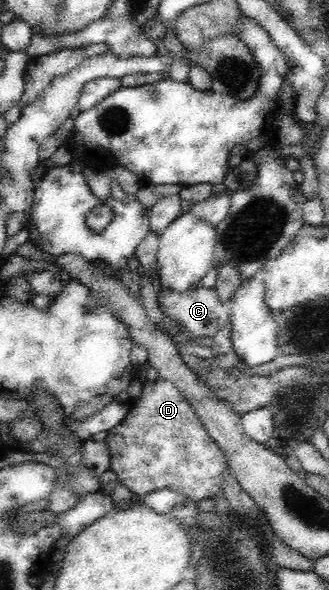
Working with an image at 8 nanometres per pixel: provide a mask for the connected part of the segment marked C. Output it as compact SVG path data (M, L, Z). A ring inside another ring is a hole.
M158 283L157 289L161 311L175 323L180 324L188 336L194 339L198 337L210 337L212 339L218 330L222 330L228 324L228 318L231 318L227 304L219 300L214 287L205 288L202 285L199 288L190 288L186 292L175 292Z

